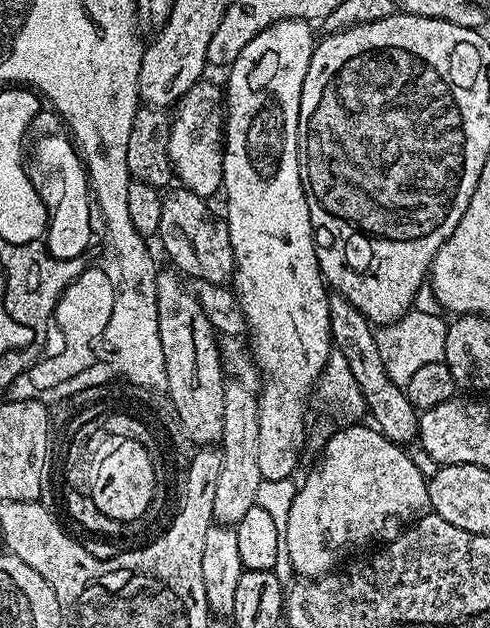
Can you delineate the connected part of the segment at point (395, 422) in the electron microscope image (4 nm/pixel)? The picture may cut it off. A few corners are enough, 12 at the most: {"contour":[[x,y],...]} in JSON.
{"contour":[[328,296],[330,339],[379,433],[406,447],[419,410],[389,378],[375,326]]}

